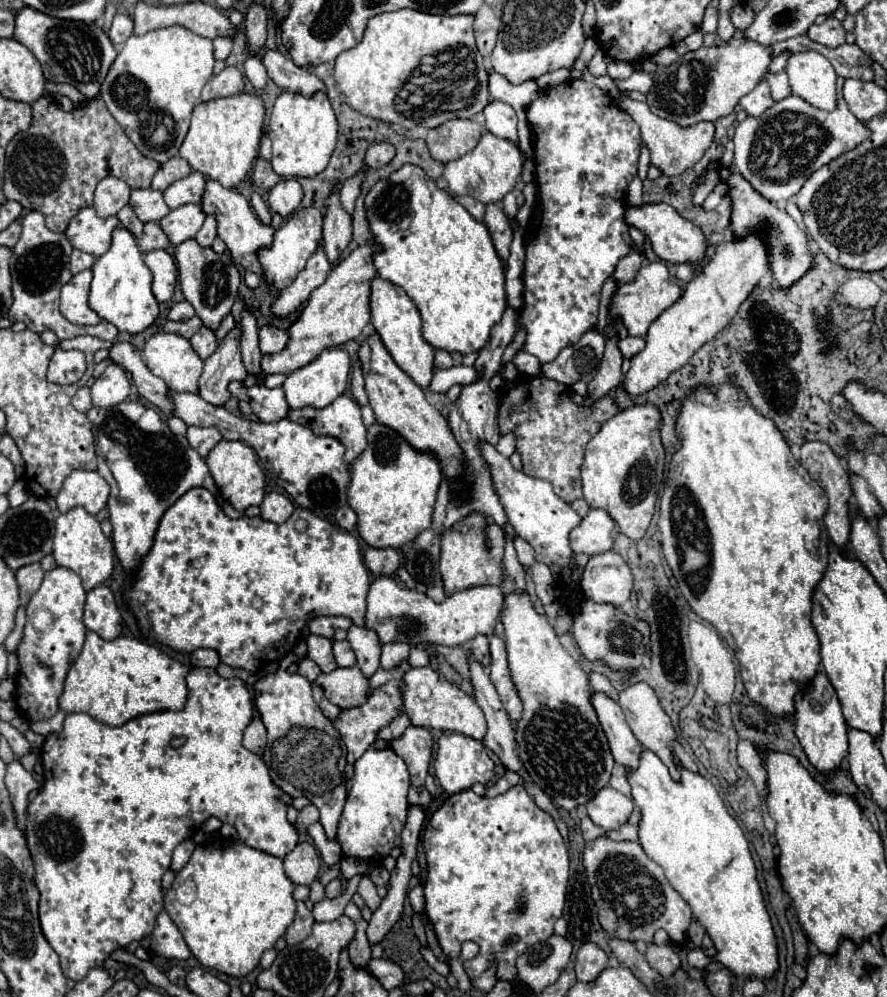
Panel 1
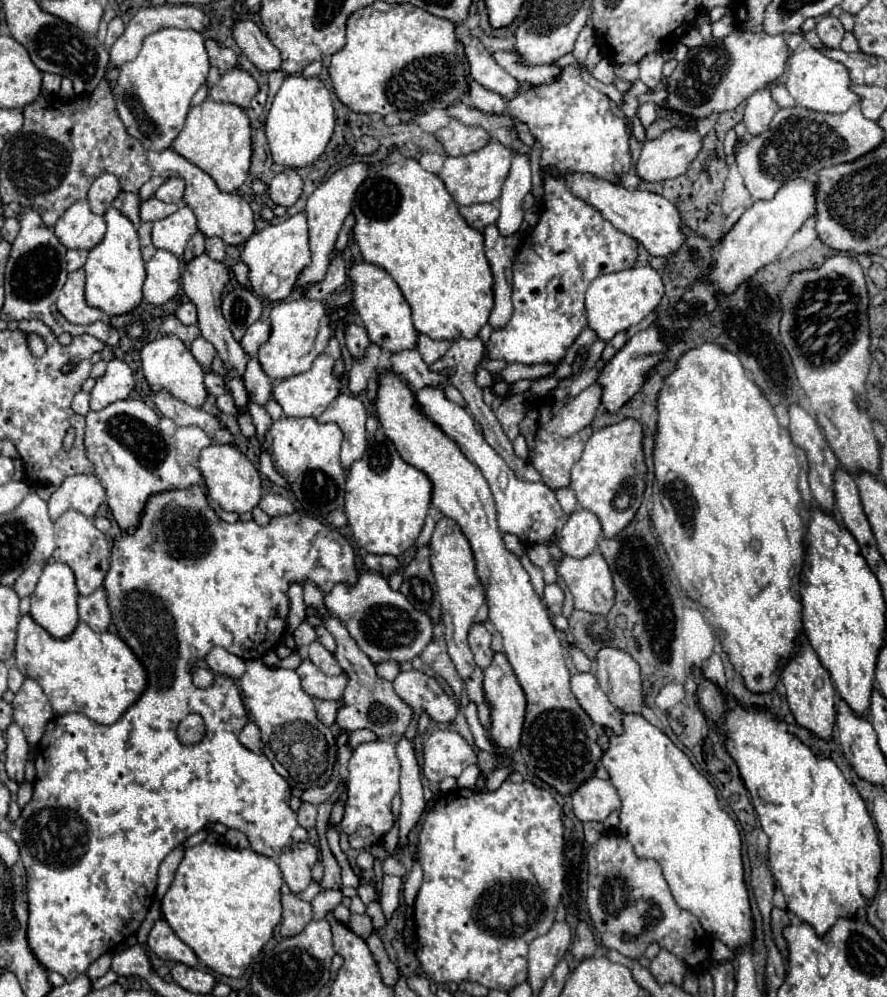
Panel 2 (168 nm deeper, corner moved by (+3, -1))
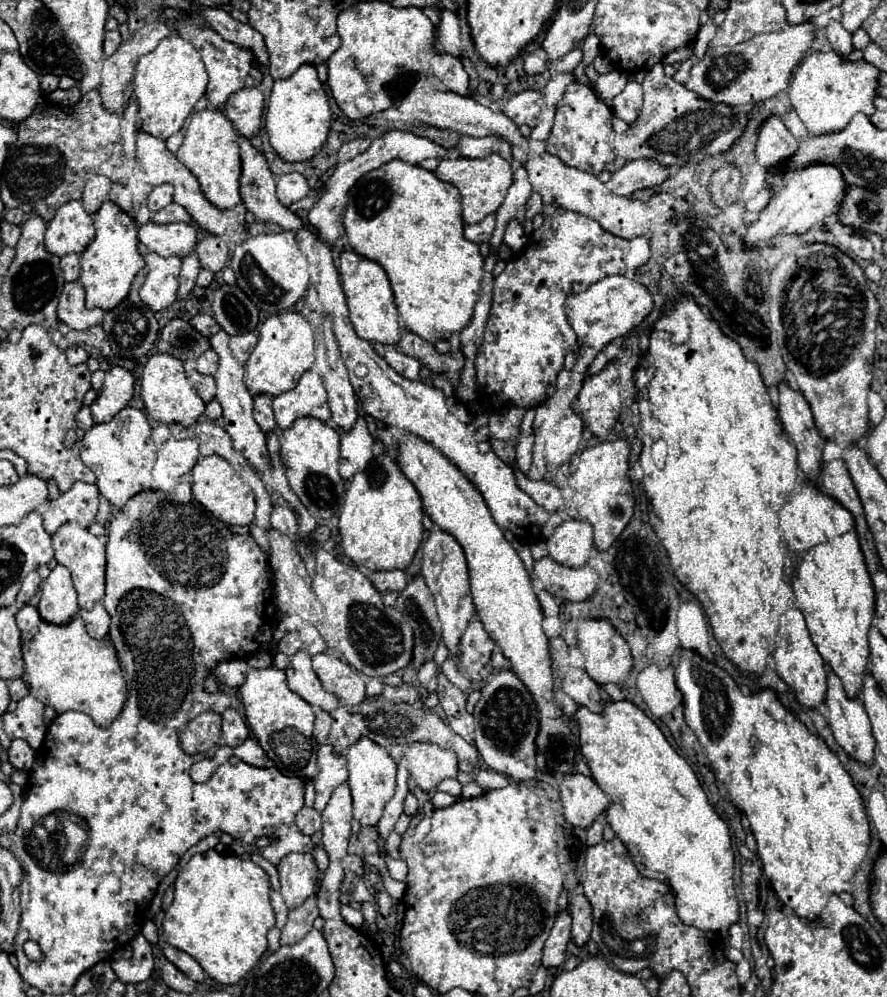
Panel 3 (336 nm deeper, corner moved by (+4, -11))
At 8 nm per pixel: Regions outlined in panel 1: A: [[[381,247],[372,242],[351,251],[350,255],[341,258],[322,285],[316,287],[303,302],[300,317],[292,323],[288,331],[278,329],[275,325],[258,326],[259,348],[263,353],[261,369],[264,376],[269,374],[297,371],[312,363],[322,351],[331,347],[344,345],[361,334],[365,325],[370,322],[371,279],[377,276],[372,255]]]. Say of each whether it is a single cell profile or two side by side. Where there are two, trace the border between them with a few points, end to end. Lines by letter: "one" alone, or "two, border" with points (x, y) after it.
A: two, border (287, 331), (287, 340), (281, 350), (263, 355)

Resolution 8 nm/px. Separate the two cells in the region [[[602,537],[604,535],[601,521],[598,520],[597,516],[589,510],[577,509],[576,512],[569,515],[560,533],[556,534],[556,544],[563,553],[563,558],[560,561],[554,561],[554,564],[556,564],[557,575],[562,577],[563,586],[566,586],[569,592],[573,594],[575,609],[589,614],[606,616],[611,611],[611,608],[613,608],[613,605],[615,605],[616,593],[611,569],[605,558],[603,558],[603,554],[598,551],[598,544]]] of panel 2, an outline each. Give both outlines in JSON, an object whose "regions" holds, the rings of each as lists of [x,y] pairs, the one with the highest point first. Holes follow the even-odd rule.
{"regions":[[[[579,508],[569,515],[560,533],[556,534],[556,544],[564,556],[585,558],[598,551],[602,537],[601,521],[593,512]]],[[[595,551],[585,558],[571,558],[564,555],[562,557],[560,561],[554,561],[554,564],[556,564],[557,575],[562,577],[563,586],[573,594],[575,609],[600,616],[609,614],[615,605],[616,593],[614,578],[603,554]]]]}

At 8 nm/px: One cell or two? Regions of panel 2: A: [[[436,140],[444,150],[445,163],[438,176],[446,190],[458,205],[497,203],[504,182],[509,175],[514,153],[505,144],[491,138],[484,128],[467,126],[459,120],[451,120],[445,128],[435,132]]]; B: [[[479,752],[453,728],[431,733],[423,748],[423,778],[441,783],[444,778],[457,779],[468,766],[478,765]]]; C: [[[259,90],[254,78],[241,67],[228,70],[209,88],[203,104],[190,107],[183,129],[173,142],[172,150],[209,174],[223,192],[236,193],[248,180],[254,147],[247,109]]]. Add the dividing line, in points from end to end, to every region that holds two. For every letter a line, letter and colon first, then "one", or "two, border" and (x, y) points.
A: two, border (491, 138), (482, 147), (474, 151), (446, 157)
B: one
C: two, border (208, 98), (215, 101), (234, 103), (246, 109)

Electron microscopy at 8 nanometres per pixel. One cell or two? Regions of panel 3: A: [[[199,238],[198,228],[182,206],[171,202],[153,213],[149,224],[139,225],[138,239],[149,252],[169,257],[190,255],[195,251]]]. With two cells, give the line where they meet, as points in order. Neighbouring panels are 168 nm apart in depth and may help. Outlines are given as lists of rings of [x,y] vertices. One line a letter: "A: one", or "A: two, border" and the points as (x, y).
A: two, border (152, 221), (158, 223), (192, 223)

